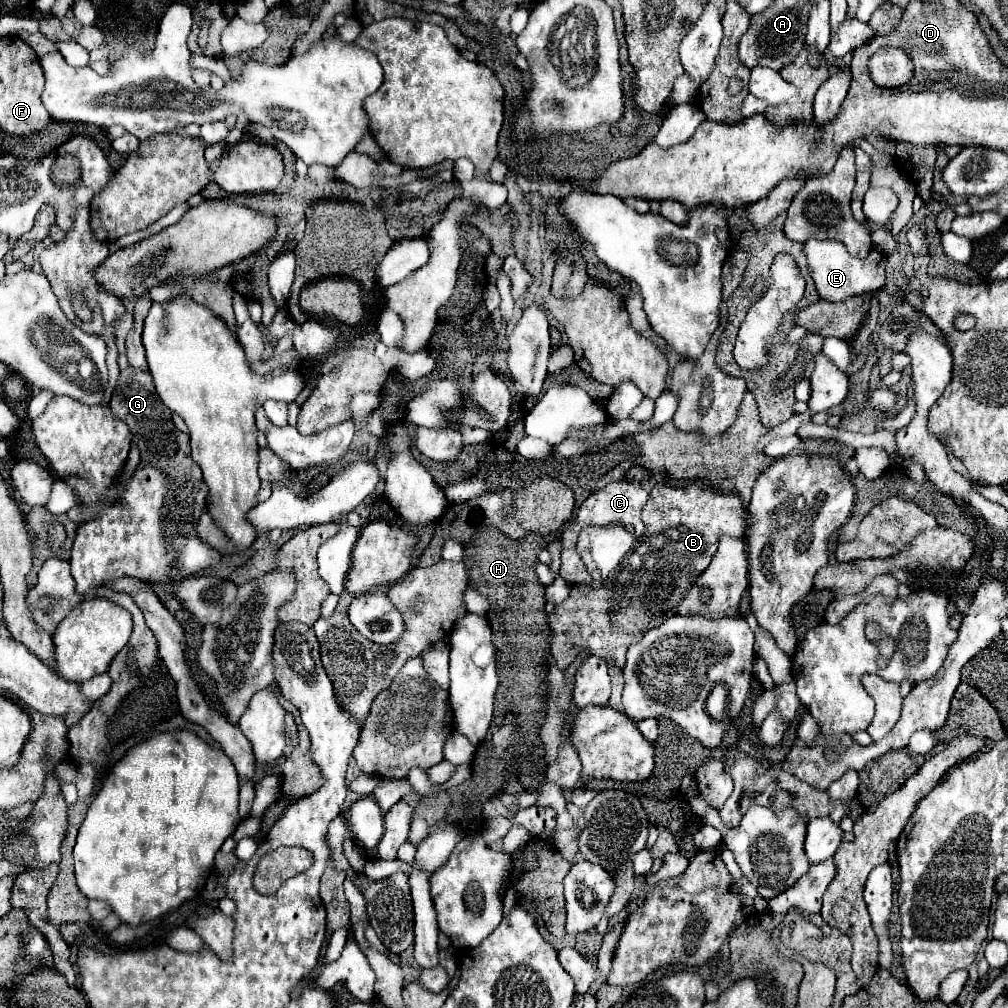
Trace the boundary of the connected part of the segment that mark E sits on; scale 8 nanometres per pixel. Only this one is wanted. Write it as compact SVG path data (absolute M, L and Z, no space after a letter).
M808 239L804 243L804 255L808 259L808 269L810 269L810 275L816 283L816 291L820 293L822 299L832 301L832 303L844 301L852 295L876 293L886 281L886 259L876 249L872 249L864 259L860 259L860 257L850 255L846 251L846 247L838 241Z

